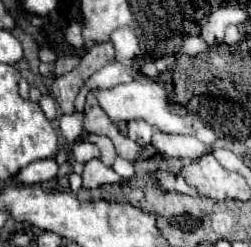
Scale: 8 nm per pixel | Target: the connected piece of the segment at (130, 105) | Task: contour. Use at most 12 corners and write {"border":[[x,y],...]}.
{"border":[[155,81],[93,89],[113,119],[143,119],[167,135],[195,127],[157,103]]}

